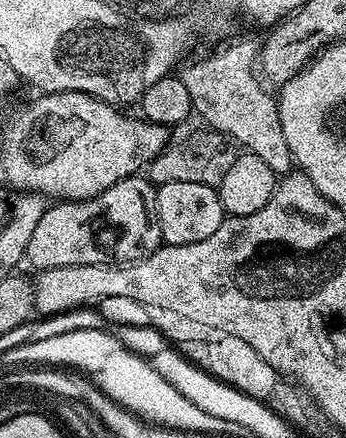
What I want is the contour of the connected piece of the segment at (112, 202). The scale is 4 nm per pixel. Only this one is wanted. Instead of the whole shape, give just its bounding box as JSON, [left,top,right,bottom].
[26,174,163,270]

